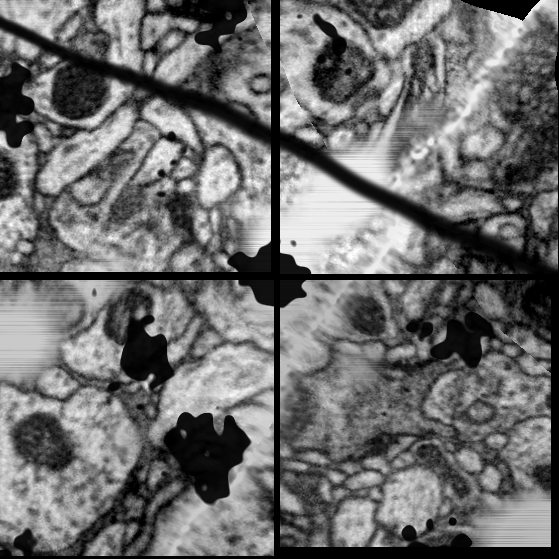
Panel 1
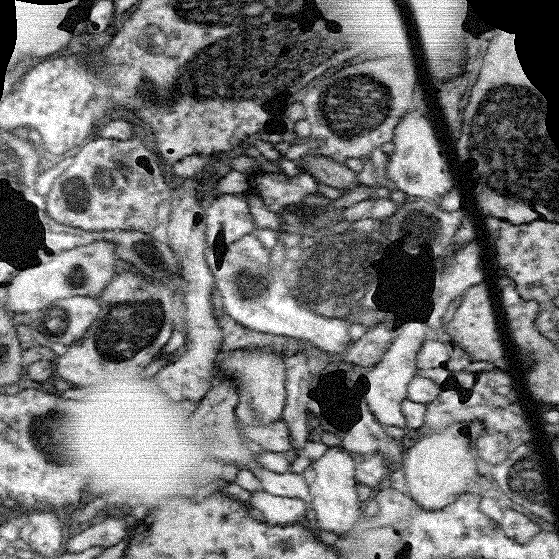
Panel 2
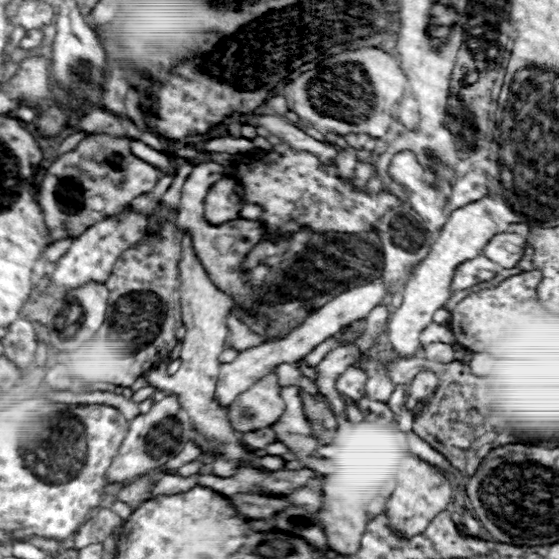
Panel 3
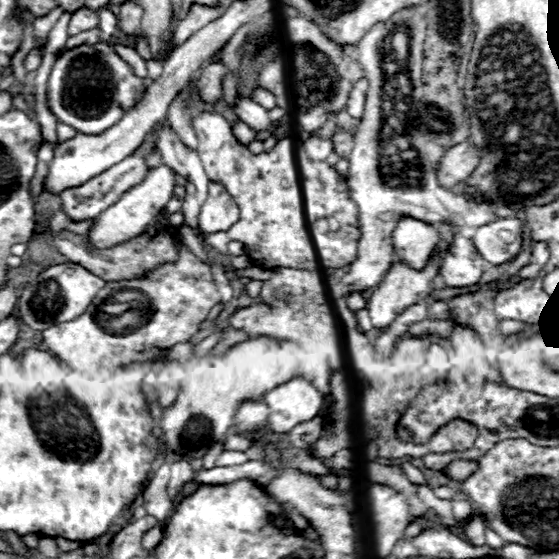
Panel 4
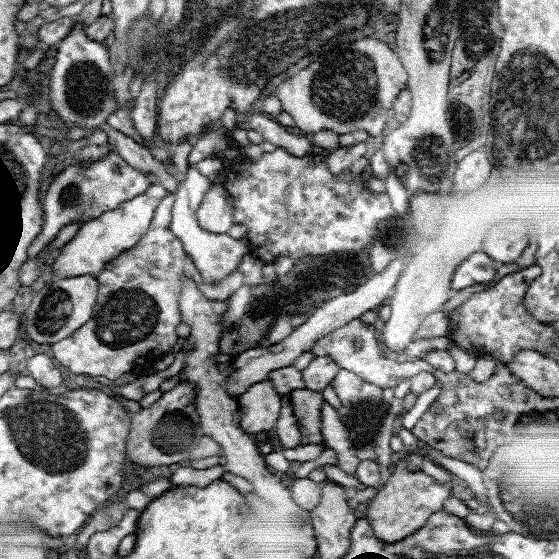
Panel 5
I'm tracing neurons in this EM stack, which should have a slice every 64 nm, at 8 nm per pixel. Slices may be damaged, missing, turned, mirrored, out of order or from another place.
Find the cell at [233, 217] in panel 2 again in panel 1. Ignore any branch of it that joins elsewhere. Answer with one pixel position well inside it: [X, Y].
[220, 177]

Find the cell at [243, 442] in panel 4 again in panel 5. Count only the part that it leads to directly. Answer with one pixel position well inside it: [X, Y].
[208, 448]

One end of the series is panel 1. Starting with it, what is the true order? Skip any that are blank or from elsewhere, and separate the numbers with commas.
1, 4, 5, 3, 2

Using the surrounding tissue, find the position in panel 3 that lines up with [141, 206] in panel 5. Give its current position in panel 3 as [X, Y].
[144, 198]

